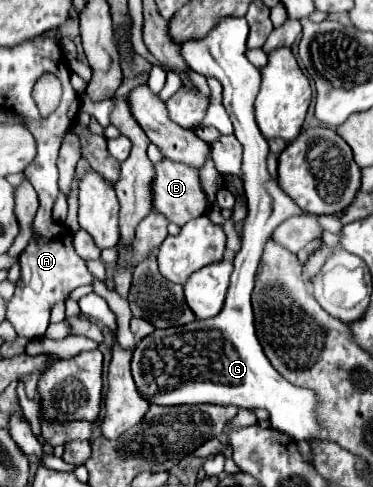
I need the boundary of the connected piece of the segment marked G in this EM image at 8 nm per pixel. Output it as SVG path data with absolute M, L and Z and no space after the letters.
M224 17L216 29L212 29L202 41L196 43L184 43L180 49L180 55L184 57L186 65L204 75L204 77L216 77L224 87L224 107L234 123L234 135L244 147L244 195L248 201L248 217L242 225L242 249L234 257L234 273L230 279L230 289L226 293L226 303L222 311L212 319L196 319L182 327L170 327L170 329L156 329L148 337L144 337L138 347L134 349L132 357L132 377L136 381L138 391L144 399L156 405L184 405L184 403L218 403L218 405L236 405L244 409L266 409L270 413L270 423L276 431L286 433L294 441L320 441L328 439L328 429L320 425L318 417L318 399L312 389L296 387L270 365L266 359L254 329L254 313L250 295L254 289L254 277L264 253L266 241L270 241L274 229L286 221L292 215L304 215L306 211L300 209L280 187L274 179L270 179L266 171L266 157L268 157L268 141L260 133L256 119L254 119L254 99L260 89L260 71L246 59L246 39L248 39L248 23L244 17Z

